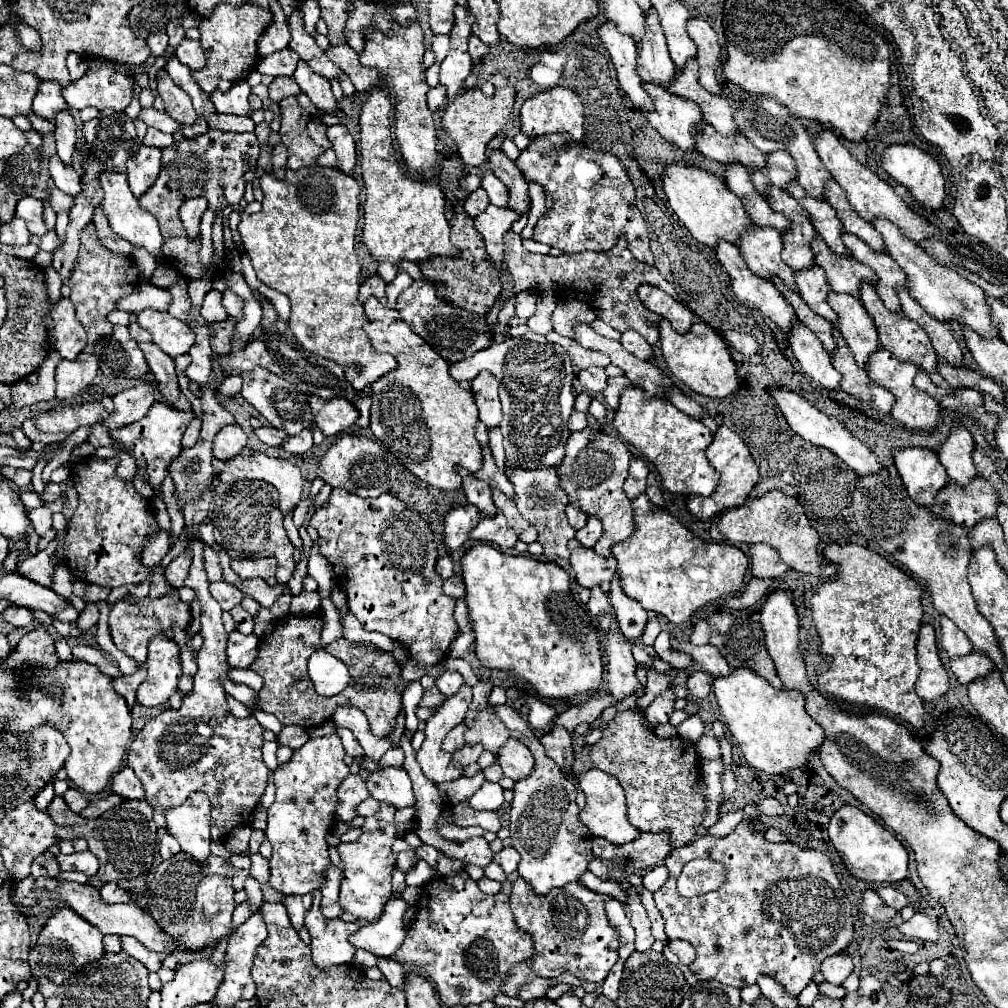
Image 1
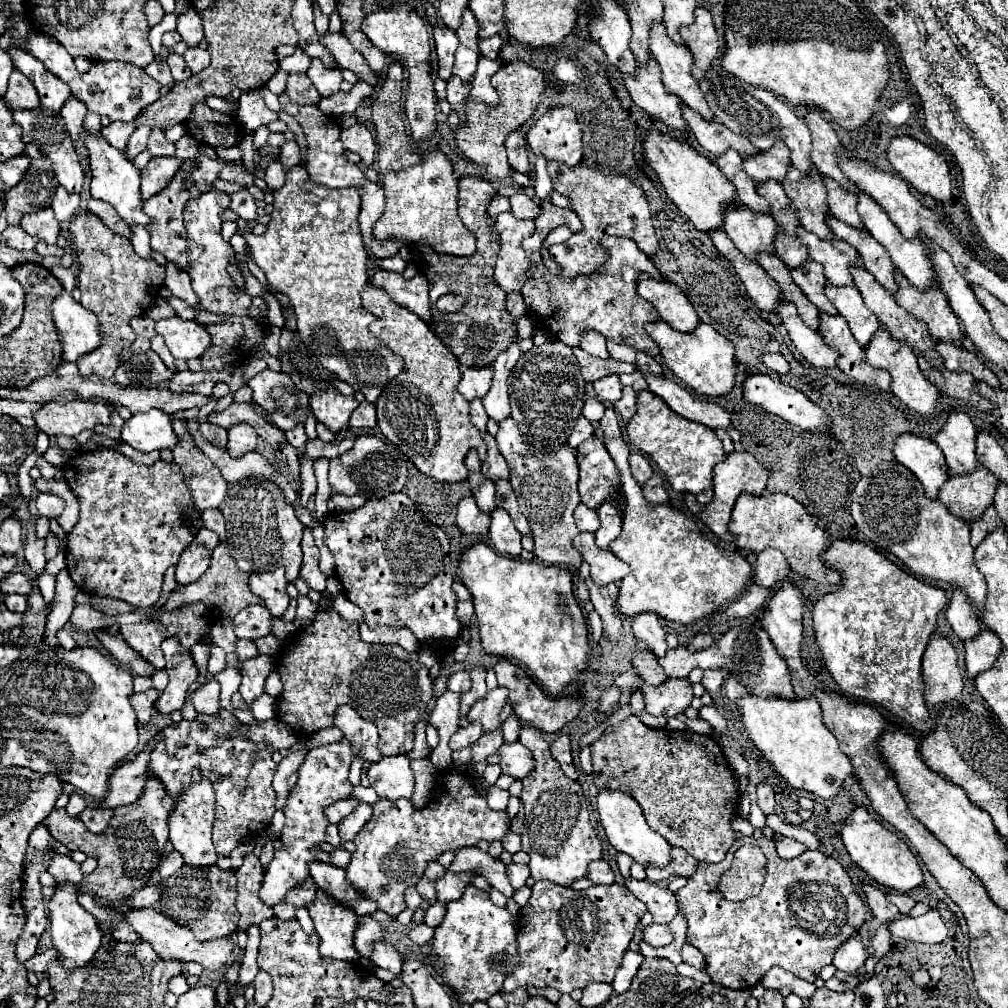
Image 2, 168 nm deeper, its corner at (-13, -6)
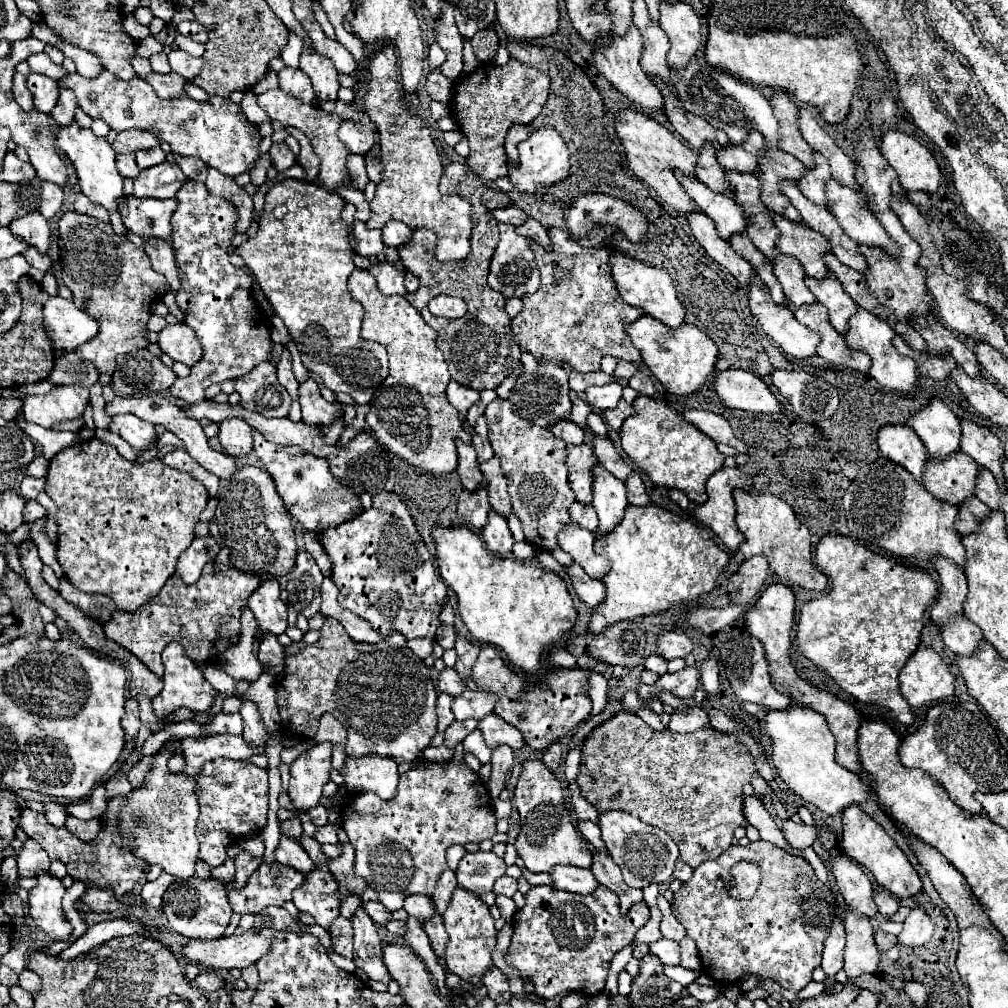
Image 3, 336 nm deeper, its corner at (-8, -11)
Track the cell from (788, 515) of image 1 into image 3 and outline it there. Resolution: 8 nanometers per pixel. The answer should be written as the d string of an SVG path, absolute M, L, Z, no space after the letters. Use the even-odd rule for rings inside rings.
M736 488L734 502L736 502L736 524L738 524L738 530L744 534L744 542L740 544L738 550L742 552L744 558L762 554L768 558L770 568L778 576L784 576L798 586L806 584L808 576L810 576L810 582L816 582L816 586L822 578L824 580L822 588L826 590L828 578L822 572L812 572L812 570L816 570L812 566L812 542L810 542L812 536L784 500L770 496L770 494L754 496L754 494L748 494L748 492Z

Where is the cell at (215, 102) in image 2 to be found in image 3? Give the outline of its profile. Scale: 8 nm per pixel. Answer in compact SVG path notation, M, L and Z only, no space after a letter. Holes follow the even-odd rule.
M152 74L152 78L148 78L148 84L156 90L156 94L160 98L180 98L184 96L184 86L186 80L180 74Z

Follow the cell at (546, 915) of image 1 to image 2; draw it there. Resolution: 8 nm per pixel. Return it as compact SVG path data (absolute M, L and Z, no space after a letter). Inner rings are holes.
M537 881L531 887L531 899L517 915L517 949L519 965L505 977L503 989L515 991L517 987L553 987L559 993L571 993L573 989L583 989L587 983L613 983L615 971L619 969L623 955L635 935L639 919L645 915L647 907L635 895L631 895L623 885L593 885L589 889L573 891L571 887L559 887L551 881Z

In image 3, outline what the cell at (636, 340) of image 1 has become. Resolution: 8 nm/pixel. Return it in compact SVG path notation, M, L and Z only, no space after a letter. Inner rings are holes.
M638 370L638 372L630 378L628 386L630 386L630 388L634 388L634 390L638 390L638 392L640 392L640 394L644 394L644 396L654 396L654 394L656 394L654 382L652 382L652 378L650 378L644 370Z

